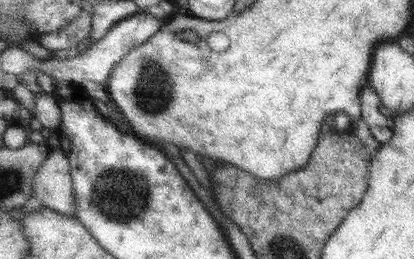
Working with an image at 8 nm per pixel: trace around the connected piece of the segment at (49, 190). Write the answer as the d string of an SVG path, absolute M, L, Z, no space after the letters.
M54 149L35 179L35 196L44 206L70 217L79 217L73 163L66 150Z

